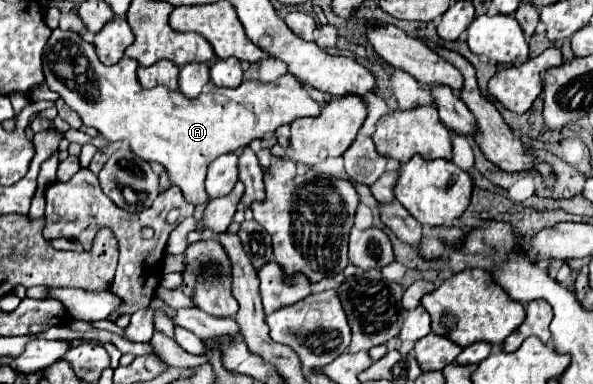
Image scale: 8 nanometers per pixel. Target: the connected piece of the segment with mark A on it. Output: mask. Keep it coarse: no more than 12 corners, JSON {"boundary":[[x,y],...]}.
{"boundary":[[52,30],[50,90],[160,162],[192,204],[208,164],[320,106],[286,74],[186,98]]}

